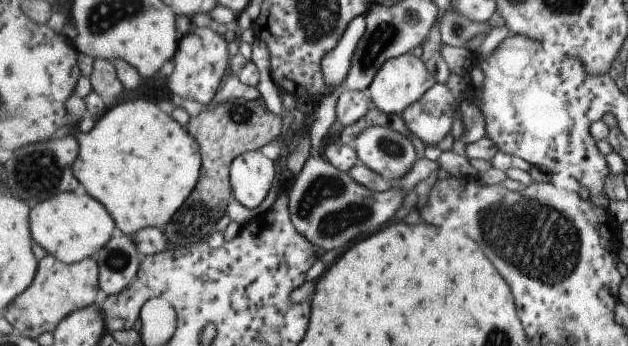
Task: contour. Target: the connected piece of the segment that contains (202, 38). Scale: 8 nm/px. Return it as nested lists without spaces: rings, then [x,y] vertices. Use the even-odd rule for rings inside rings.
[[[210,27],[197,28],[180,40],[178,52],[170,64],[172,72],[169,78],[169,88],[175,99],[195,100],[203,106],[212,104],[213,98],[217,96],[218,89],[224,84],[229,72],[228,43],[223,34],[219,34]]]

